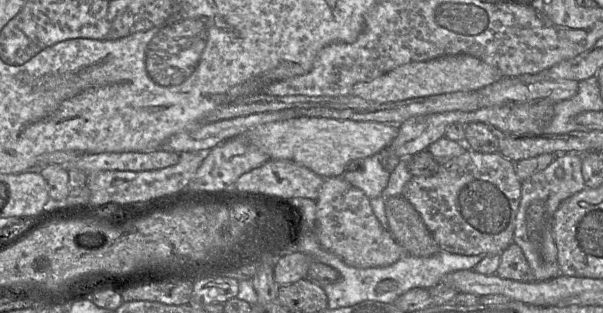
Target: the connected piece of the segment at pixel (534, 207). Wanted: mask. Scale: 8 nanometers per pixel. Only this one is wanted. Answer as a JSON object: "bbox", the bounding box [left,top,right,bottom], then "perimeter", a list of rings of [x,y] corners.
{"bbox":[513,154,586,281],"perimeter":[[[557,154],[555,160],[544,170],[522,182],[513,242],[522,249],[534,281],[547,281],[560,274],[553,237],[554,214],[563,201],[586,188],[582,176],[582,155]]]}

